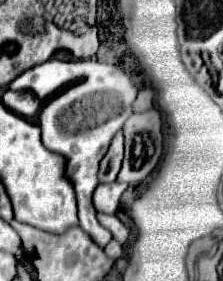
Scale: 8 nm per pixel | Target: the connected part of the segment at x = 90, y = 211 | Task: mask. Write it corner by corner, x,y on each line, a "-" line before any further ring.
104,65
106,71
102,73
102,77
88,77
84,81
78,81
74,85
70,85
66,91
62,91
60,95
56,95
42,111
40,111
40,129
42,129
42,143
46,149
54,151
54,153
62,153
68,159
66,165
66,175
72,181
74,189
76,189
76,199
78,199
78,219
80,219
80,227
92,237
92,241
98,247
106,247
112,239
110,231
104,229
98,219
96,219
96,209
92,205
92,193
98,185
98,163
102,161
102,157
108,151
108,145
112,141
112,137
122,129
124,121
132,115
132,103
136,99
138,87
132,83
132,79
116,65

